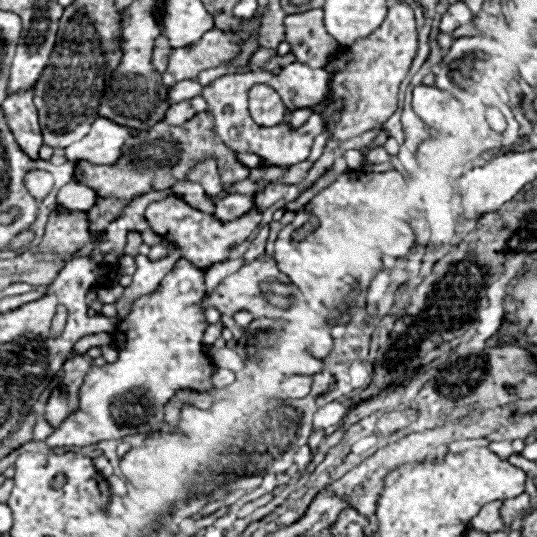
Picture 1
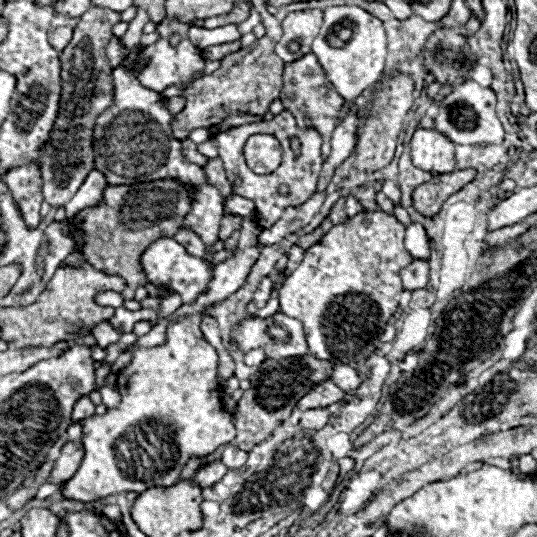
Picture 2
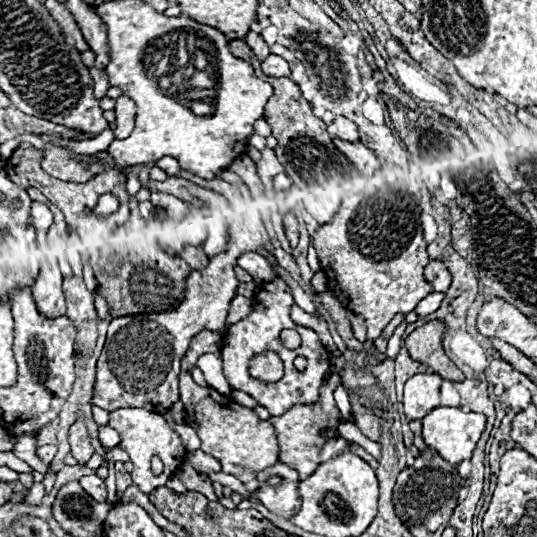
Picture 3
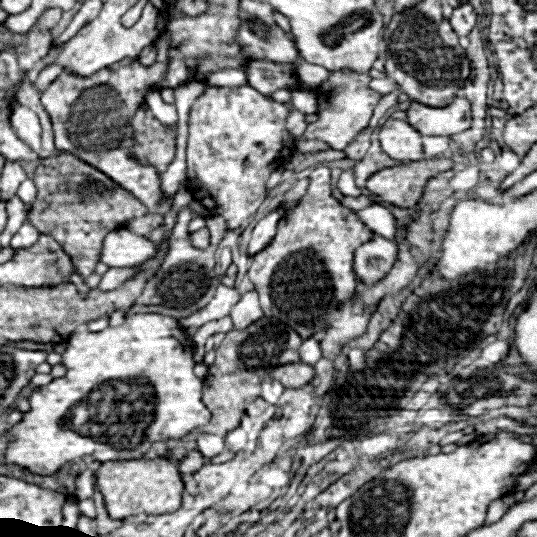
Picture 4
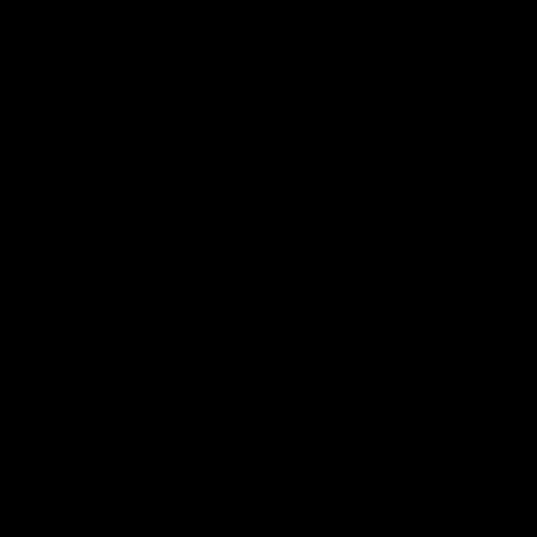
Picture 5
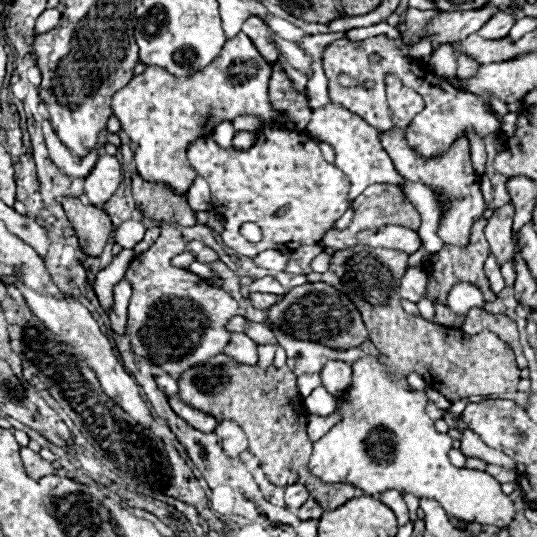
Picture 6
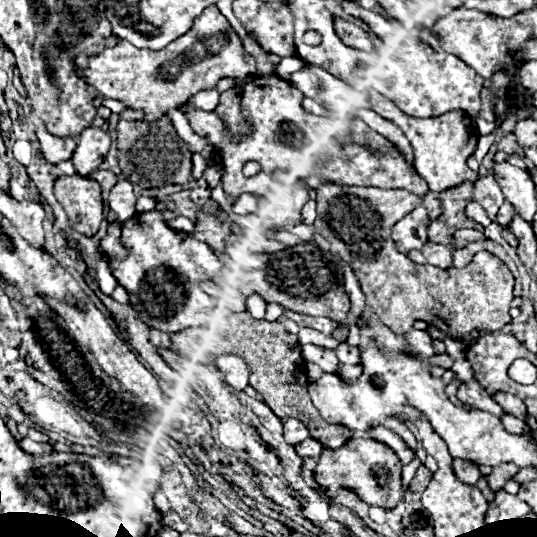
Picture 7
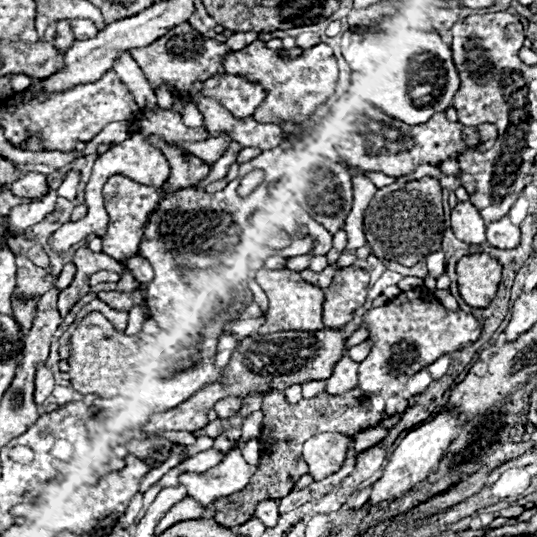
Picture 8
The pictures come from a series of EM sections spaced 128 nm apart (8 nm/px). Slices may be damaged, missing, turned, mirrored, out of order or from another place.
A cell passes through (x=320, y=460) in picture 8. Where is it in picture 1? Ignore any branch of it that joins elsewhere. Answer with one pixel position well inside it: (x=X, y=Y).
(x=296, y=387)

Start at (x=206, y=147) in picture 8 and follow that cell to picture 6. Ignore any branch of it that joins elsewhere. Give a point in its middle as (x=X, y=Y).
(x=358, y=152)

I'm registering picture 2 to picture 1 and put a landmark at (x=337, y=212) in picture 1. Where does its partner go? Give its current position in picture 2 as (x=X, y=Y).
(x=340, y=253)

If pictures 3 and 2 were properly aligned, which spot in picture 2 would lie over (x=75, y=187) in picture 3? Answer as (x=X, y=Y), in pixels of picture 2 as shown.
(x=63, y=306)

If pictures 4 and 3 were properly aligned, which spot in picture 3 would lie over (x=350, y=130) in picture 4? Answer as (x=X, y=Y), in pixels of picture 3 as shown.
(x=377, y=391)

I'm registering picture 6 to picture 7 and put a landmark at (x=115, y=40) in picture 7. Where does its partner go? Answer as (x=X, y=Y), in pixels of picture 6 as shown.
(x=136, y=67)

